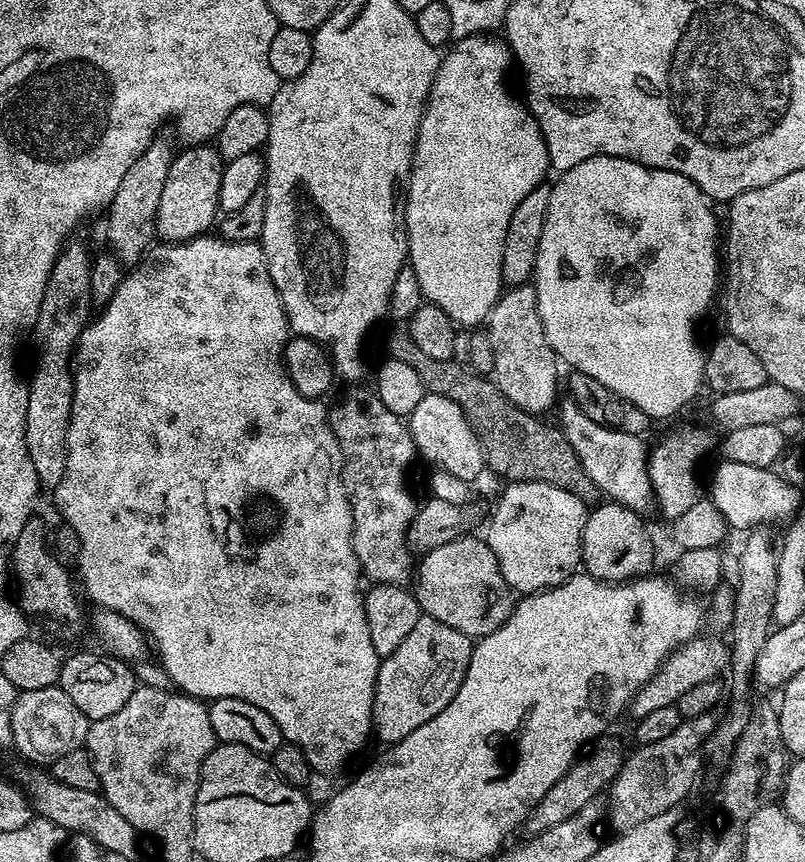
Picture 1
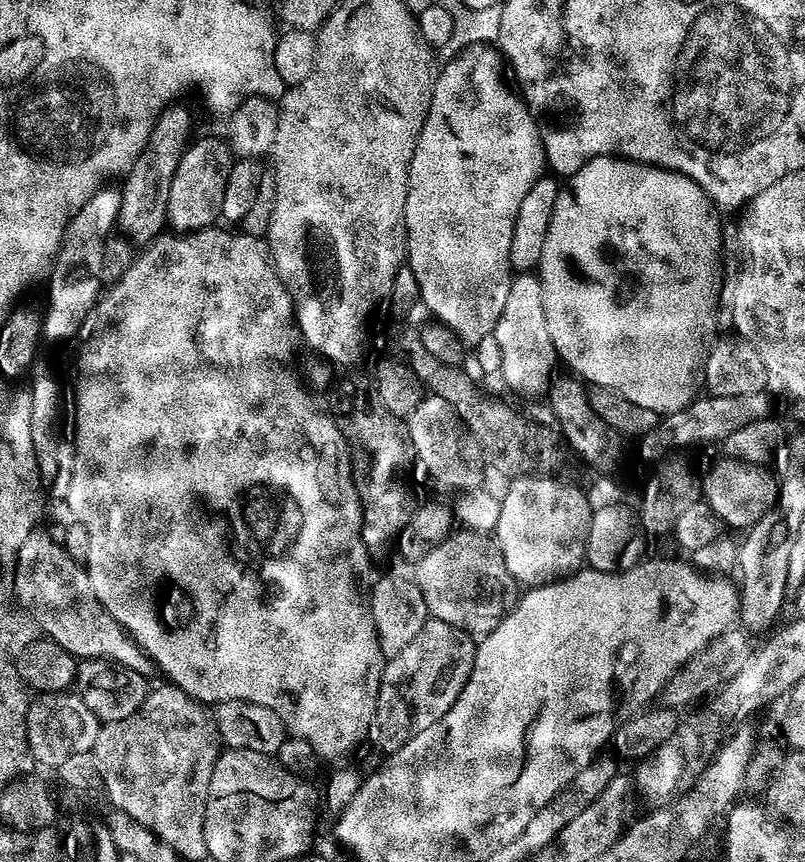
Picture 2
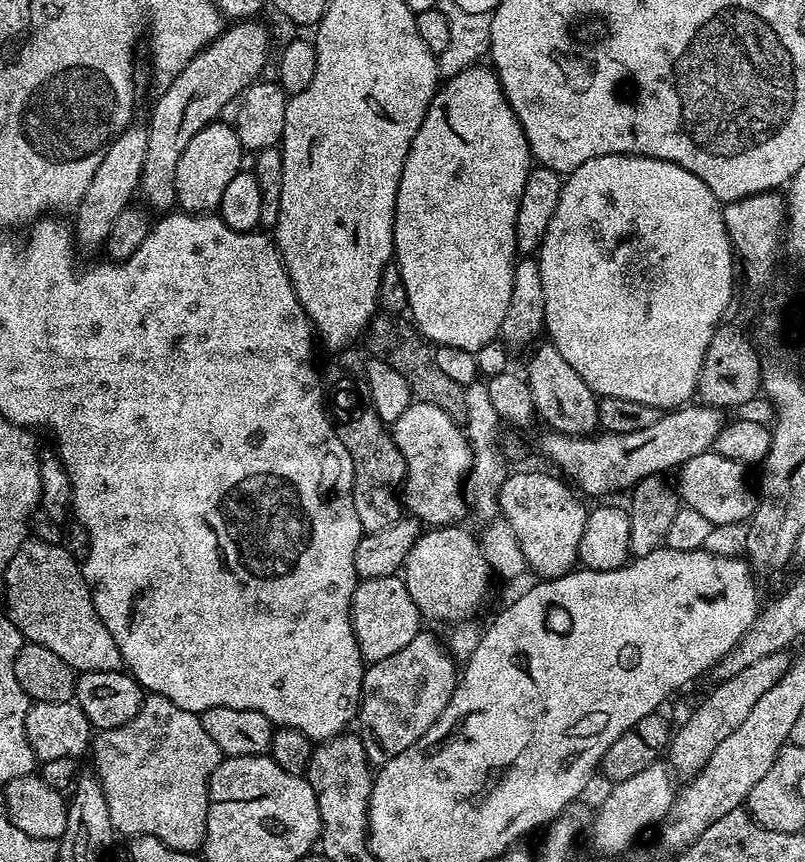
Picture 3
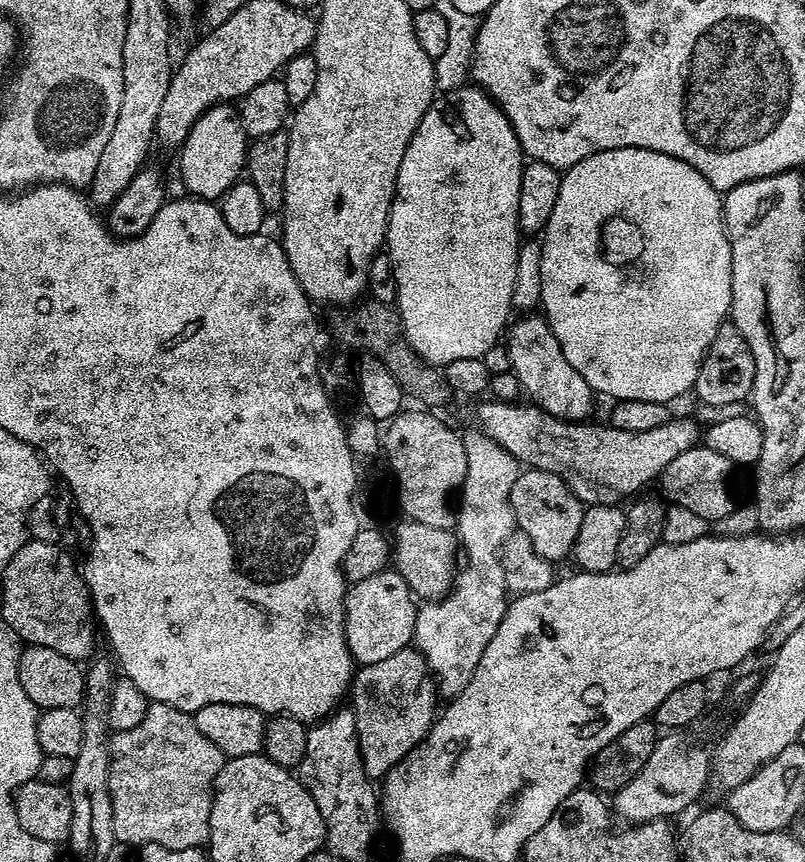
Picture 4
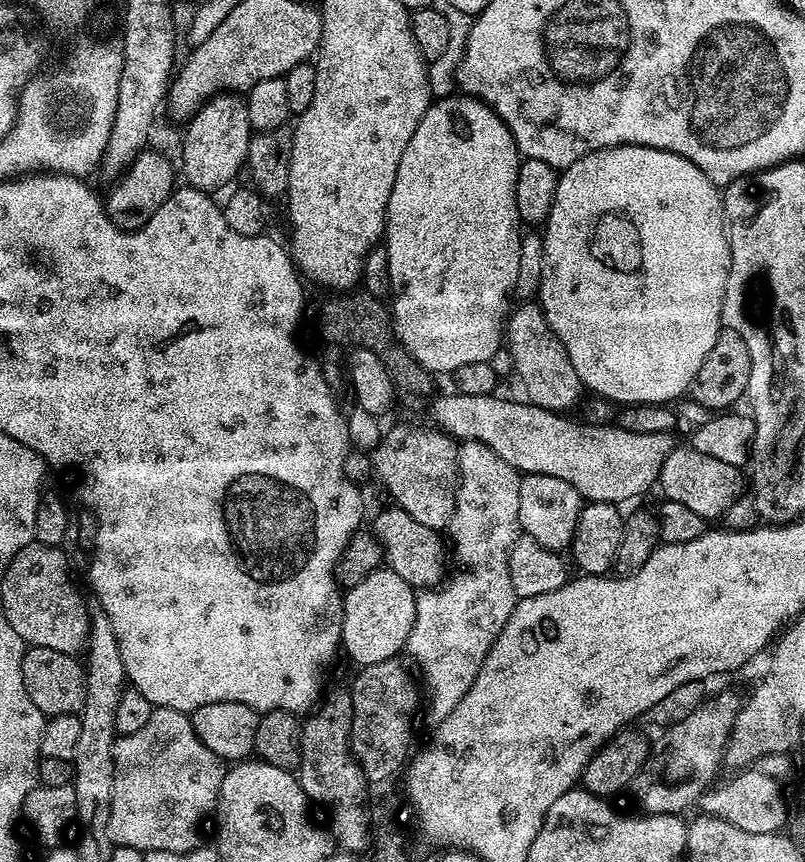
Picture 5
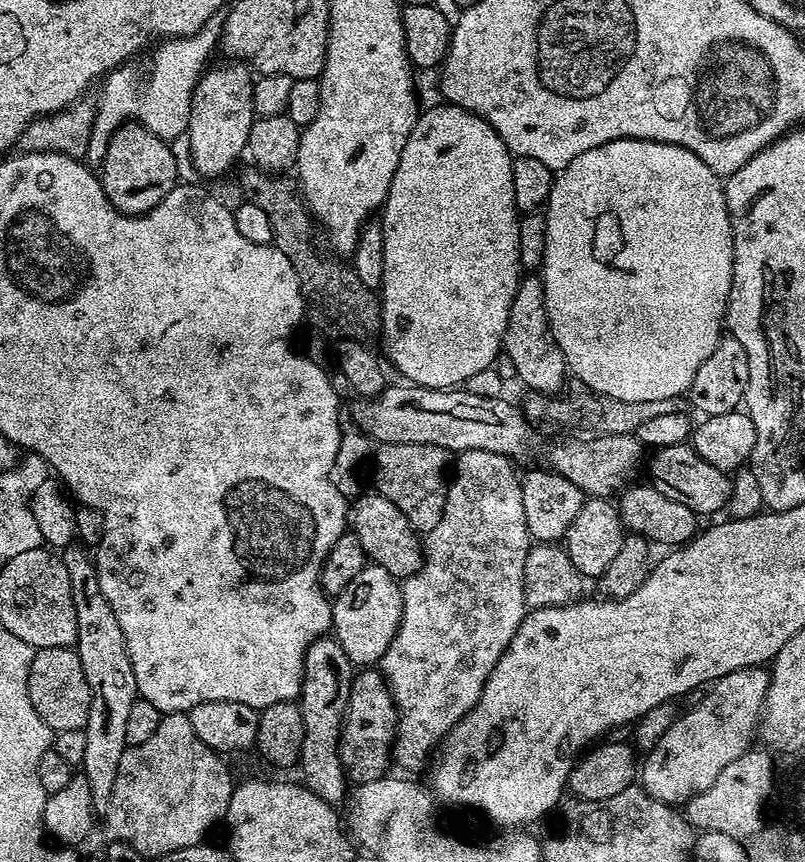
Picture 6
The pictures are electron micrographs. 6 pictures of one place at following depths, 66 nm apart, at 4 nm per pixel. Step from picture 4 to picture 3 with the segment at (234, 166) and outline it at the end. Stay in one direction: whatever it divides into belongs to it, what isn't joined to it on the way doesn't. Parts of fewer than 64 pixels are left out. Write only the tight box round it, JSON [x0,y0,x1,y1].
[176,122,246,214]

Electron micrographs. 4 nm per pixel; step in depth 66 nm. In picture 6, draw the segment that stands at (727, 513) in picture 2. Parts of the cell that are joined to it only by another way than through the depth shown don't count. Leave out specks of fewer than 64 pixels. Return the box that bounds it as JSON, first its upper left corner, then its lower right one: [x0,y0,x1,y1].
[648,443,732,518]

